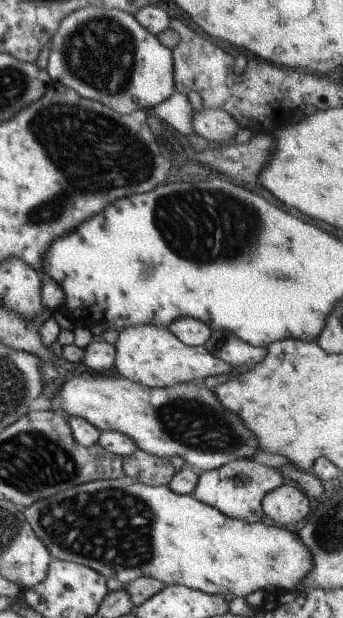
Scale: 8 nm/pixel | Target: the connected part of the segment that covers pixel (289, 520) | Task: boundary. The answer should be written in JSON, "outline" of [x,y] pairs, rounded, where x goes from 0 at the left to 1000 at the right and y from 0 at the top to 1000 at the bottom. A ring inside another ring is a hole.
{"outline":[[[822,782],[761,809],[764,830],[819,853],[860,851],[901,830],[898,804],[848,785]]]}

